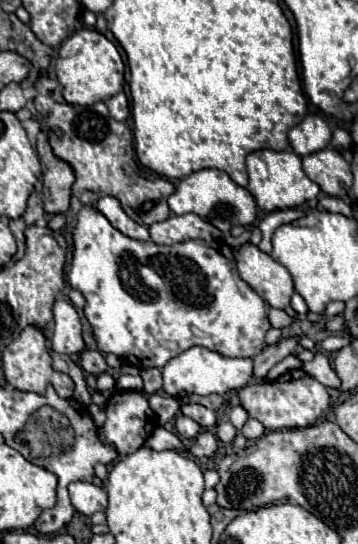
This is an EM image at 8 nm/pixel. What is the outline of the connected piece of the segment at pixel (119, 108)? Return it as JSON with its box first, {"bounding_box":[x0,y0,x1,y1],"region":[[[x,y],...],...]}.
{"bounding_box":[108,92,130,120],"region":[[[124,92],[112,96],[108,100],[108,108],[110,108],[110,116],[116,120],[126,120],[130,114],[130,106],[128,106],[128,98]]]}

